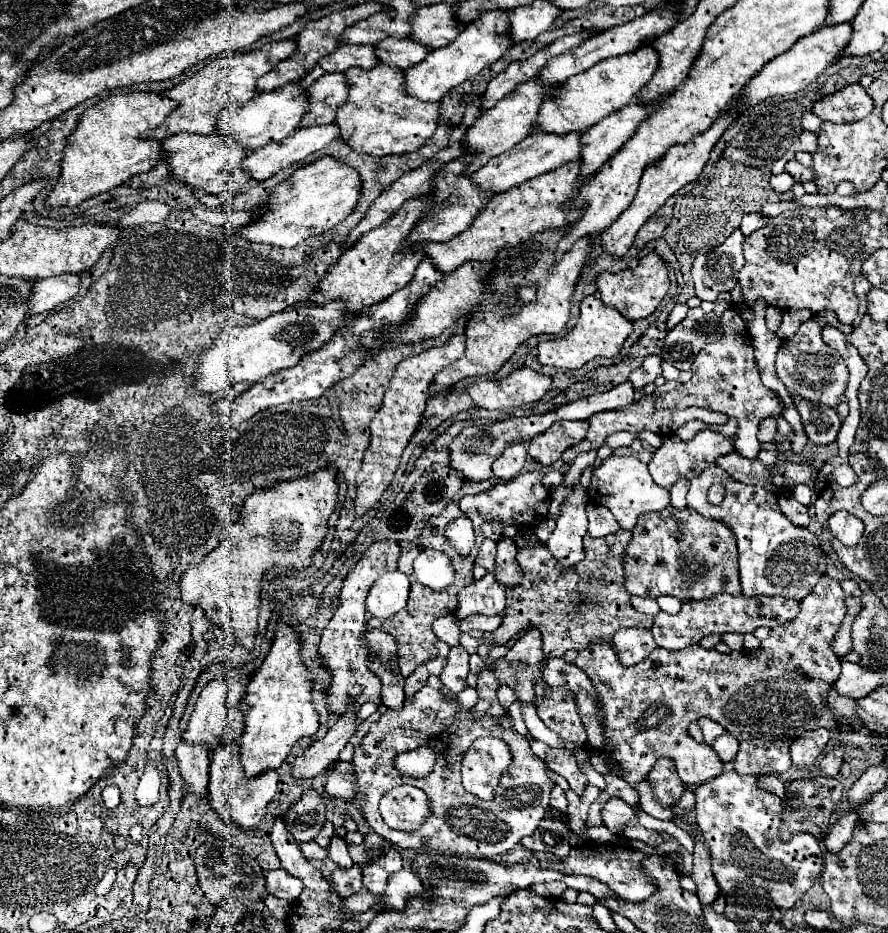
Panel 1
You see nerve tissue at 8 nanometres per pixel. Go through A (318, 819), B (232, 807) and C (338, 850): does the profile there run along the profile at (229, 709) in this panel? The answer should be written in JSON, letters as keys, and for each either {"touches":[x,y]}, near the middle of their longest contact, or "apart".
{"A":"apart","B":{"touches":[221,743]},"C":"apart"}

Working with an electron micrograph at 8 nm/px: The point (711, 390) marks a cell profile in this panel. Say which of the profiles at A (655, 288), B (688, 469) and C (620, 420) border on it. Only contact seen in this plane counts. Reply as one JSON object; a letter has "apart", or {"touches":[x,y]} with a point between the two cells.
{"A":"apart","B":{"touches":[732,443]},"C":{"touches":[690,407]}}

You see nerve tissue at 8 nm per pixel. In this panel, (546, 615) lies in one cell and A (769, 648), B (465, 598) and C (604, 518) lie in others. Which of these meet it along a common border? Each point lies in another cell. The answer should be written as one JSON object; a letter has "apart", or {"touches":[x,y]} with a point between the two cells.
{"A":{"touches":[592,643]},"B":{"touches":[506,604]},"C":{"touches":[603,536]}}

